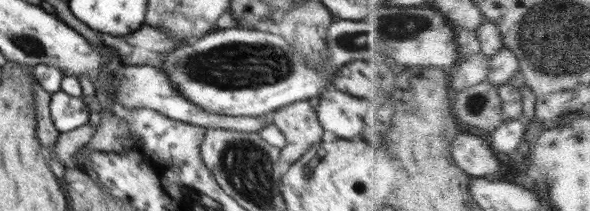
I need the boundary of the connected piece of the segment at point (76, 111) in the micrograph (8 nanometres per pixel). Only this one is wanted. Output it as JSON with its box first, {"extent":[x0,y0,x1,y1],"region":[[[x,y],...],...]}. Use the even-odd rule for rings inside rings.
{"extent":[49,90,90,133],"region":[[[62,90],[51,94],[49,105],[53,124],[59,133],[77,130],[86,125],[90,117],[90,109],[81,97],[74,97]]]}

